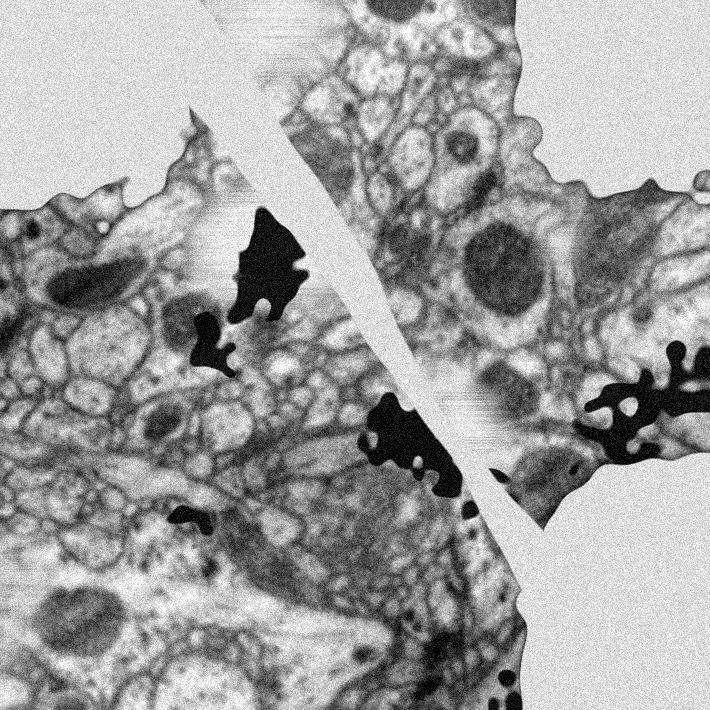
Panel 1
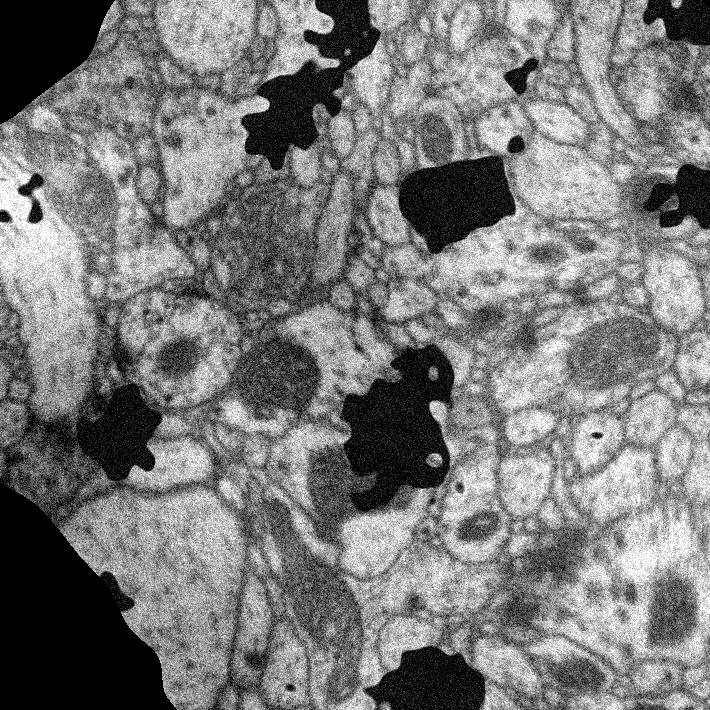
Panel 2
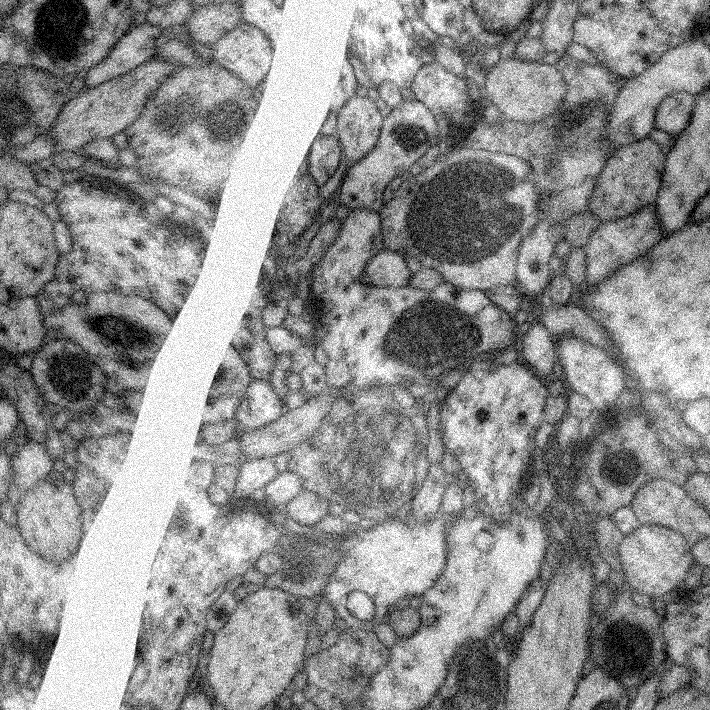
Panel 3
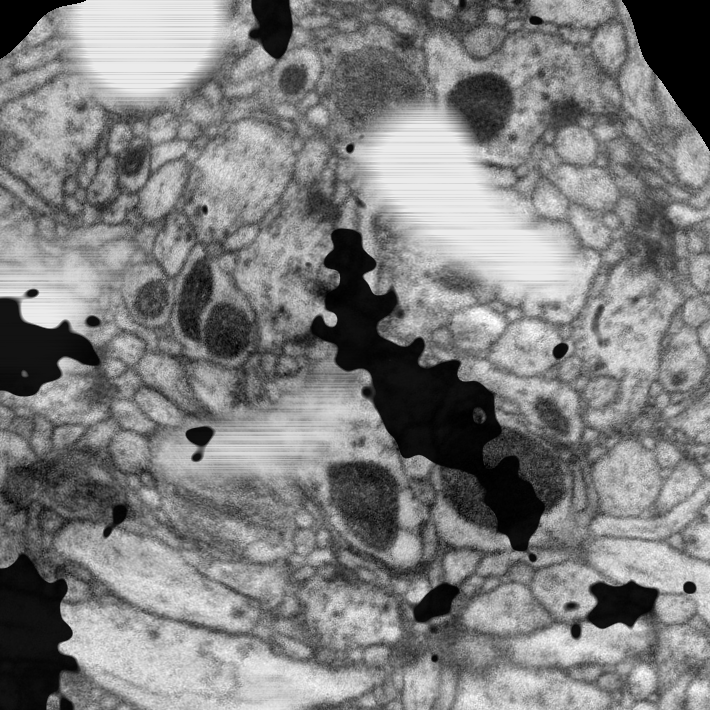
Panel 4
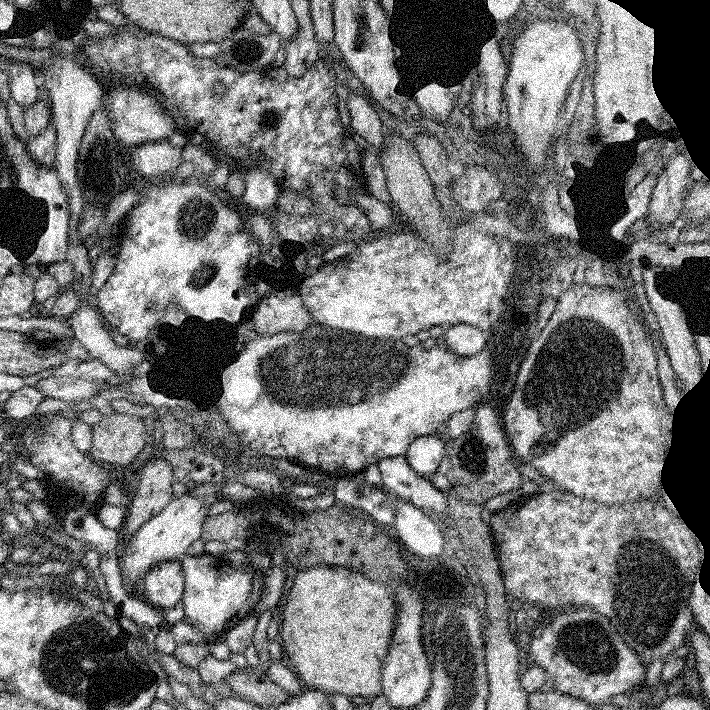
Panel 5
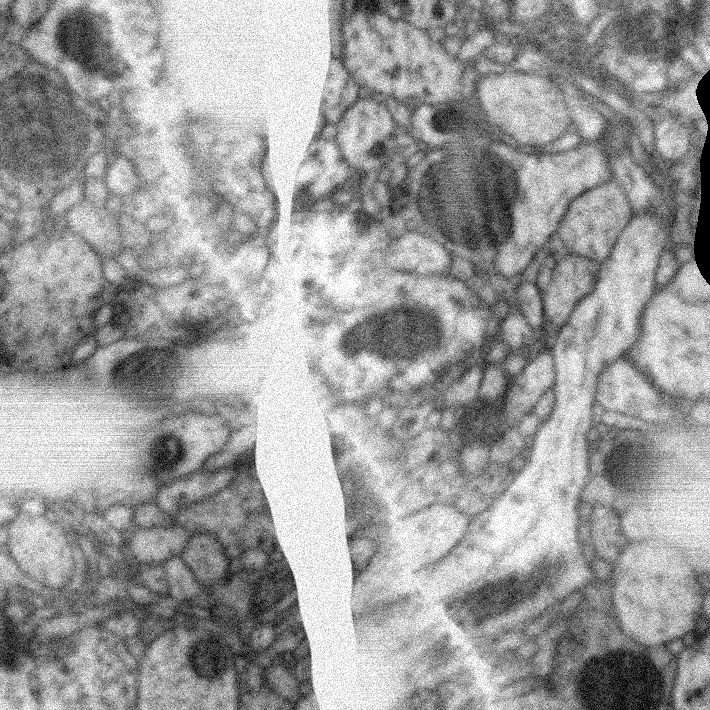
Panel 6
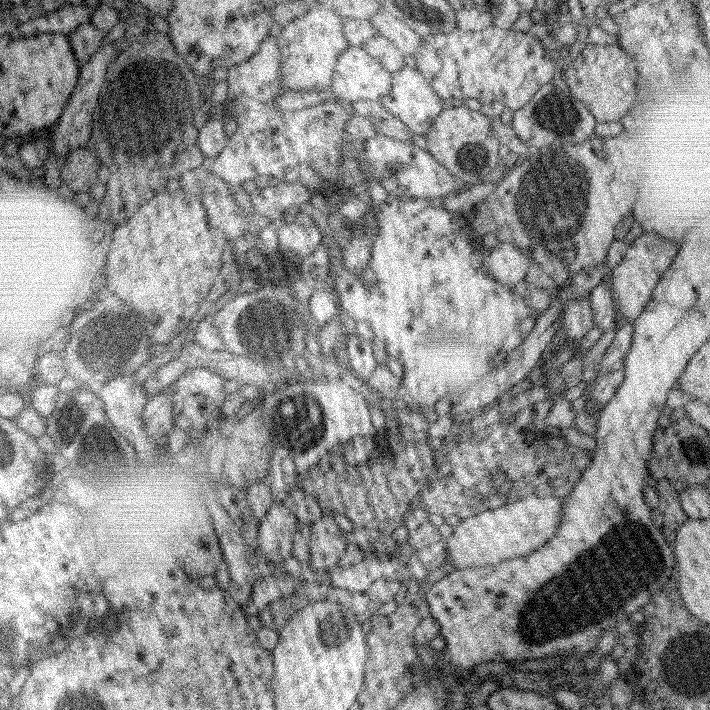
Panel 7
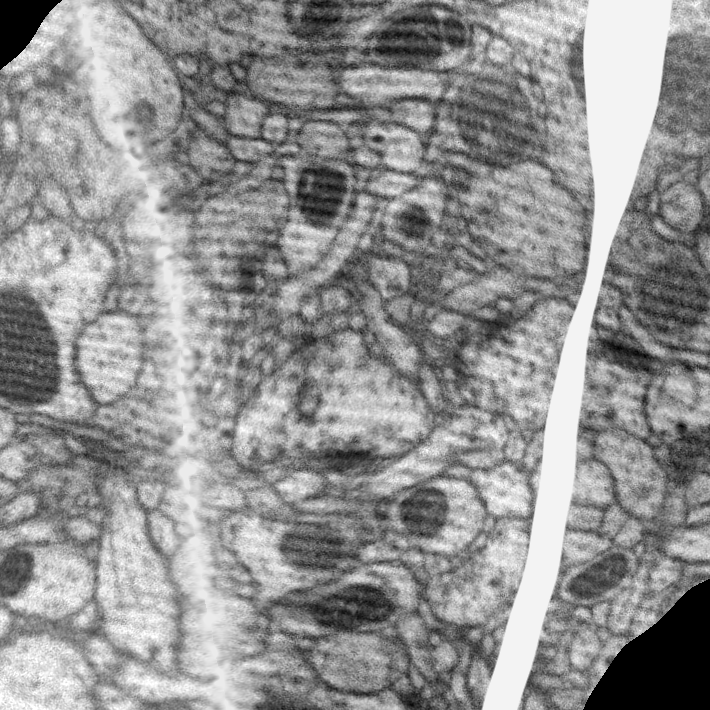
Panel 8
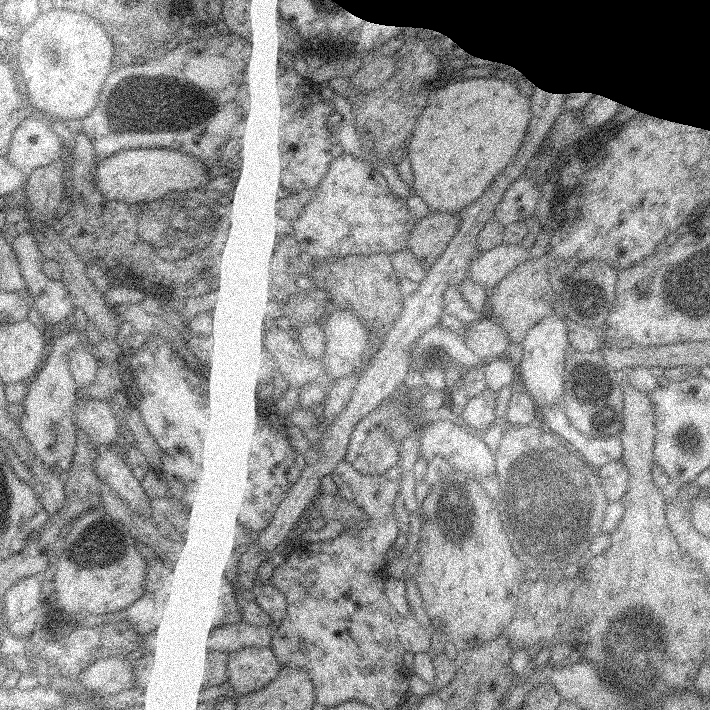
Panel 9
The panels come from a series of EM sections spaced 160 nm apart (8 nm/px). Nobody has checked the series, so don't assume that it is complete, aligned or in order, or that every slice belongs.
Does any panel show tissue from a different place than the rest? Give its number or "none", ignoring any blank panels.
5

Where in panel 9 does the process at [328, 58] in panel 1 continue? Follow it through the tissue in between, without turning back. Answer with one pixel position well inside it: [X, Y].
[108, 677]

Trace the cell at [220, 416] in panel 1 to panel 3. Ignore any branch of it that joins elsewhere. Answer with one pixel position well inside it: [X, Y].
[261, 406]

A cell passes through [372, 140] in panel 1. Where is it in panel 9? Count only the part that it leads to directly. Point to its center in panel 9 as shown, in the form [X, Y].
[251, 667]

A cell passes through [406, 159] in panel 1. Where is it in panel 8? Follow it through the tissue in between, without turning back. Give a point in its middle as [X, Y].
[445, 515]

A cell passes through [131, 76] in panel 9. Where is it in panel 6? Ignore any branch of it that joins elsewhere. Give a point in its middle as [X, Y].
[517, 557]

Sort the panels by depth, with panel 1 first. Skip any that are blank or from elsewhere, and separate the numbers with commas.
1, 2, 3, 4, 6, 7, 8, 9

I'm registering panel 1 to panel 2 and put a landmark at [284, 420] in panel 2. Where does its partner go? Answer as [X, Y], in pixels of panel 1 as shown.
[512, 355]

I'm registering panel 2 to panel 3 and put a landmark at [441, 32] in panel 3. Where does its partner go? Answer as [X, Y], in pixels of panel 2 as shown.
[500, 639]

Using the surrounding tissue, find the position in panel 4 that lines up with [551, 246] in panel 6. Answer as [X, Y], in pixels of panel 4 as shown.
[512, 565]

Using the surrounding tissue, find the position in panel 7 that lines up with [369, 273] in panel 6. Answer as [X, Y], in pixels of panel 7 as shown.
[455, 276]

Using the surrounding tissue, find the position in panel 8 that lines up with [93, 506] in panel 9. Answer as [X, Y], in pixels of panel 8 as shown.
[375, 518]

